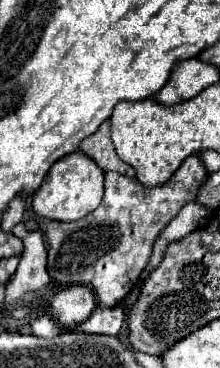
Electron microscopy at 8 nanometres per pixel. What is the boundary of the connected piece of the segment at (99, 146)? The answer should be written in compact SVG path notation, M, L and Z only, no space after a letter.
M108 120L98 128L96 134L88 136L86 140L82 140L80 150L82 150L86 156L90 156L104 172L112 170L112 172L124 174L124 176L128 176L128 178L134 178L134 174L136 174L132 166L124 164L124 162L116 156L114 146L112 146L112 142L110 142L110 122L108 122Z

